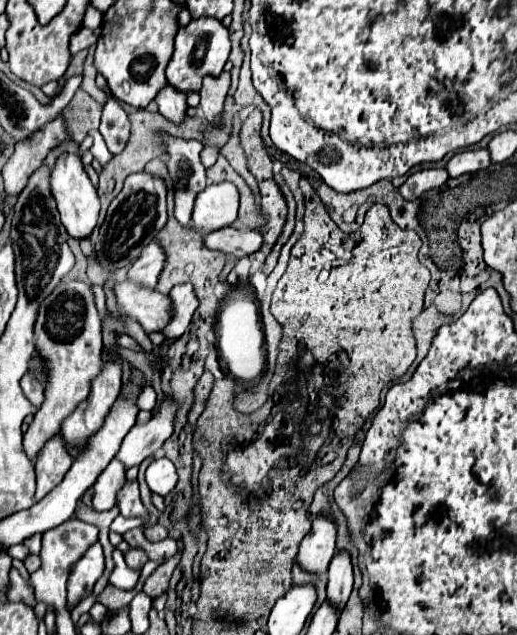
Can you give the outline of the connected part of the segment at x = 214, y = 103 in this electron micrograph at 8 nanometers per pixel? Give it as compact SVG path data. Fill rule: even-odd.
M223 71L219 77L205 77L203 79L203 89L201 89L201 109L203 109L203 117L209 123L217 123L219 121L219 113L223 109L223 99L227 95L229 89L229 73Z

